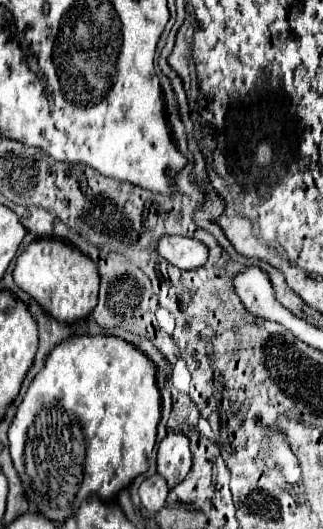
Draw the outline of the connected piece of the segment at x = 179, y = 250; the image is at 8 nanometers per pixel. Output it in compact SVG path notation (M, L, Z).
M162 236L158 240L158 252L170 264L182 270L194 270L198 266L204 266L208 258L208 248L200 240L186 236Z

